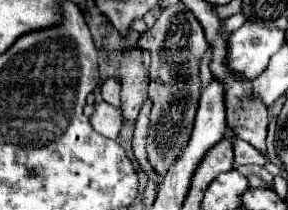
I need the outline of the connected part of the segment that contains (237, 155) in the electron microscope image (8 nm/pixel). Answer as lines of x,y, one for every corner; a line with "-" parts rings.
234,140
234,168
242,166
242,164
264,166
266,162
268,162
268,158
260,150
254,150
252,144
248,144
244,140

